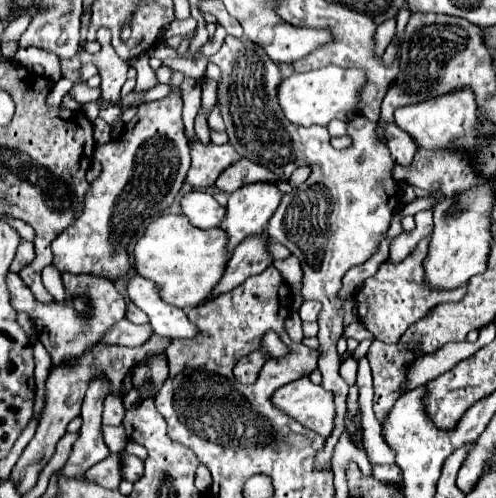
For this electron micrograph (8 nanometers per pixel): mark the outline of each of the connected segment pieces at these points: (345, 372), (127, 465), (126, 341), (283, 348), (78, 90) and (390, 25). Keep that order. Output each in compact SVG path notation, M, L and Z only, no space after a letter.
M348 356L348 358L342 362L342 366L340 366L340 376L342 376L350 386L356 382L356 368L358 368L358 360L352 358L352 356Z
M126 454L122 460L122 478L128 482L138 482L142 474L144 474L144 462L136 456Z
M122 318L118 324L114 324L102 338L106 344L118 344L118 346L142 346L146 338L150 338L152 330L148 324L132 324L128 318Z
M268 332L266 336L264 336L264 342L266 342L266 346L268 346L268 352L270 354L274 354L274 356L286 356L288 352L290 352L290 348L278 338L278 334L274 334L274 332Z
M80 84L80 86L73 86L68 94L78 104L86 104L86 102L92 102L92 100L98 100L100 98L100 88L90 88L86 84Z
M388 18L386 22L382 22L380 26L378 26L378 30L376 30L376 44L380 46L378 48L378 52L384 52L384 48L388 46L388 42L394 38L394 34L396 34L396 18Z

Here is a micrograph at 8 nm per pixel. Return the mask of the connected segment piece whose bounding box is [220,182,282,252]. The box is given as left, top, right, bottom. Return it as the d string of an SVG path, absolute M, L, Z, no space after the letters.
M254 182L230 194L226 218L220 224L228 234L230 252L244 238L266 230L266 222L270 222L270 214L274 214L280 200L282 192L274 182Z

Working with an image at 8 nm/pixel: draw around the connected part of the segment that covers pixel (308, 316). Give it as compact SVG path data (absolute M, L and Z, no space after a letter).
M308 300L300 306L300 318L302 320L316 320L320 312L320 302L314 302L314 300Z

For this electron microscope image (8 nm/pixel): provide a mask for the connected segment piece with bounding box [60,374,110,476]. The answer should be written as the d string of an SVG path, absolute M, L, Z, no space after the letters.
M104 374L94 376L88 384L88 392L82 404L80 440L76 440L66 466L60 470L62 474L80 476L110 454L108 446L102 440L102 432L100 432L102 406L108 394L110 394L110 380Z

